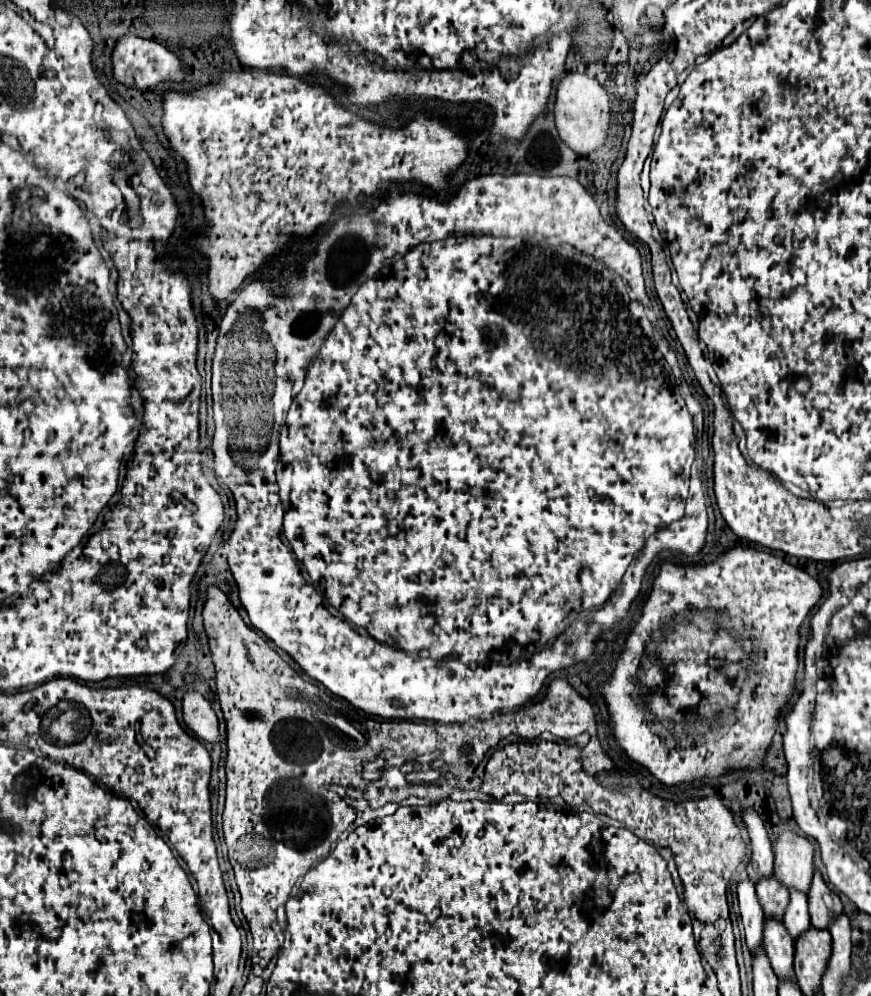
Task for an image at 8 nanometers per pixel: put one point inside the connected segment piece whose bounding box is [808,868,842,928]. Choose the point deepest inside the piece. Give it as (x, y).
(822, 901)

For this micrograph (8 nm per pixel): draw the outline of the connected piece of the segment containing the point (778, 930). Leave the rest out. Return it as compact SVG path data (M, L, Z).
M768 916L764 924L764 948L770 956L770 964L778 978L792 978L794 976L794 942L786 932L782 920Z

